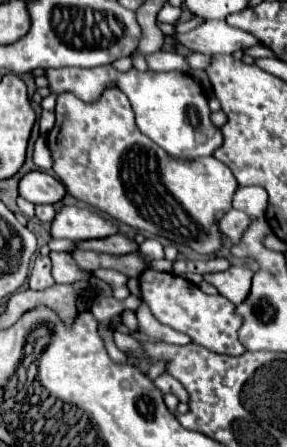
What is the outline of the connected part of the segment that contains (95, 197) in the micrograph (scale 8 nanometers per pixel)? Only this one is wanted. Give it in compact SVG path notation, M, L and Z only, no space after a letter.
M109 85L93 103L85 103L73 93L61 93L57 97L55 117L57 121L47 137L47 145L55 159L53 171L65 183L71 197L85 201L139 231L167 237L177 245L185 243L201 255L215 253L221 247L221 231L217 223L231 209L233 193L239 187L227 165L215 157L201 157L191 161L171 157L165 149L161 149L137 129L131 103L127 95L115 85Z

